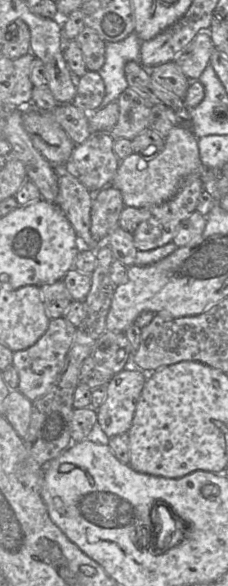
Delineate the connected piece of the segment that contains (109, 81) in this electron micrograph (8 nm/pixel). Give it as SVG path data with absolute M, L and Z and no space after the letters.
M136 33L118 42L106 43L105 62L98 71L105 84L105 97L99 108L117 101L129 87L124 67L129 61L141 63L141 40Z

